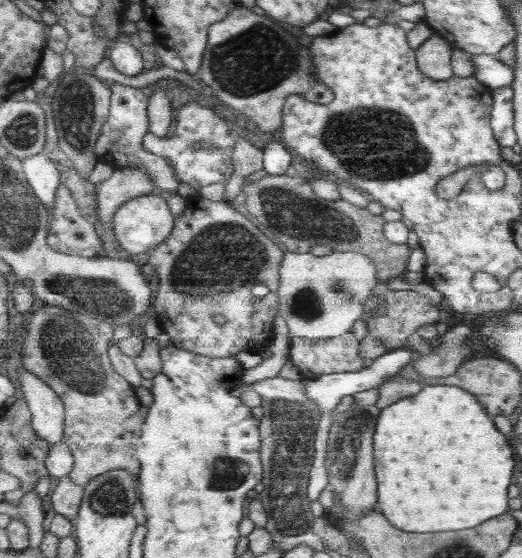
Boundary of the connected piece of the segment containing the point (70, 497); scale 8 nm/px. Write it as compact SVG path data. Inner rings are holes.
M69 475L61 477L52 494L52 504L56 514L75 520L84 498L84 487L71 480Z

